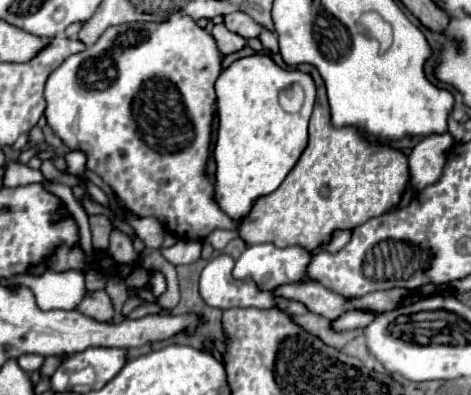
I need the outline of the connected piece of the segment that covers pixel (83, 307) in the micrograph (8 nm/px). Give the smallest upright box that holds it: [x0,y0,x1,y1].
[77,290,115,322]

